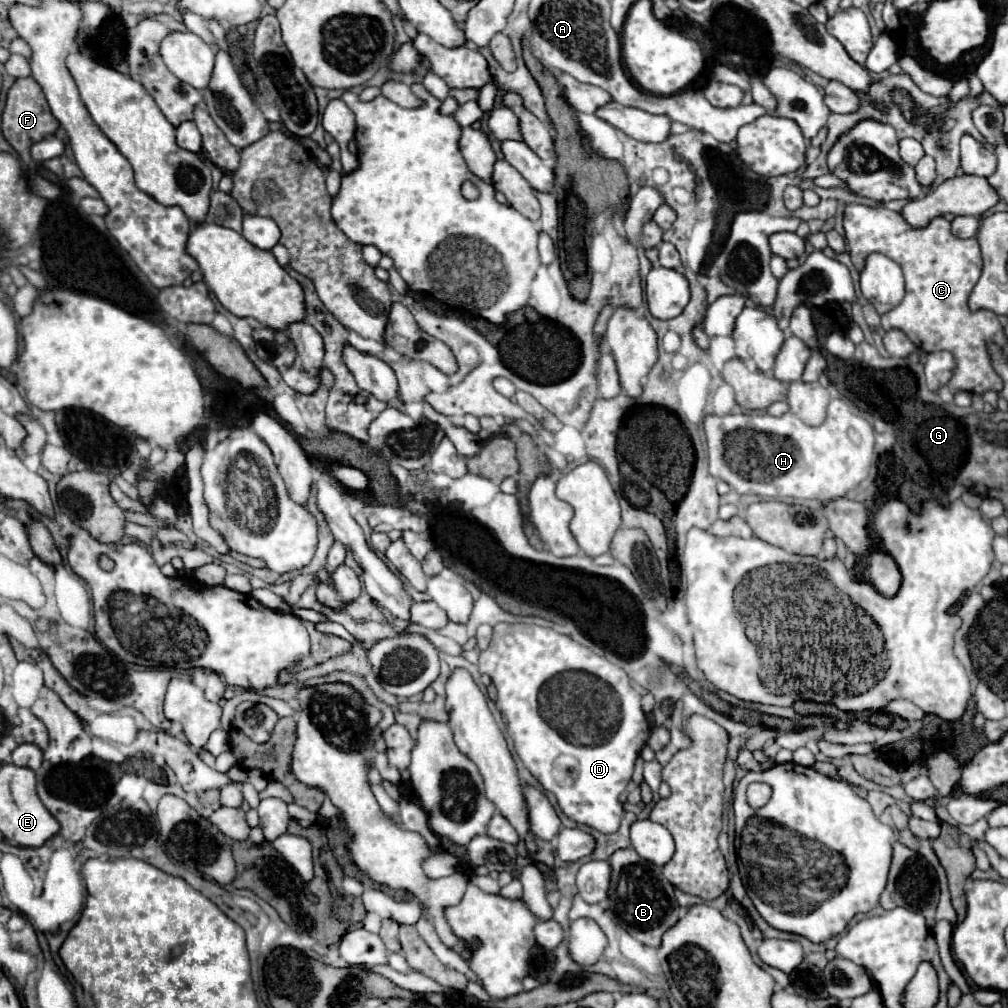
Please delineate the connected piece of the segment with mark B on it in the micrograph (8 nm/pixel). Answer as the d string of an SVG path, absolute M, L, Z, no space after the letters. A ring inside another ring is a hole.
M633 848L617 850L611 858L611 884L609 884L609 902L611 912L617 918L617 924L627 930L635 940L641 940L645 946L659 948L661 936L673 928L681 918L681 906L675 900L675 888L665 880L659 866L643 860Z

